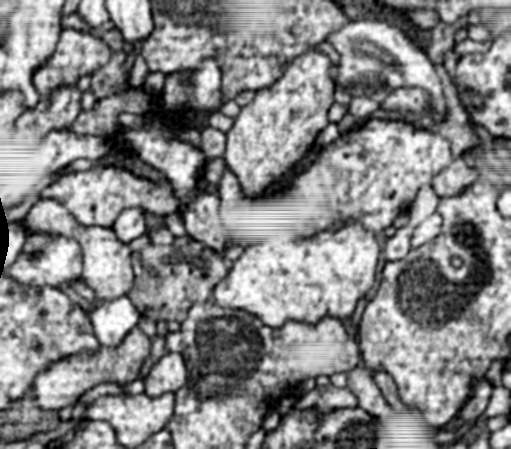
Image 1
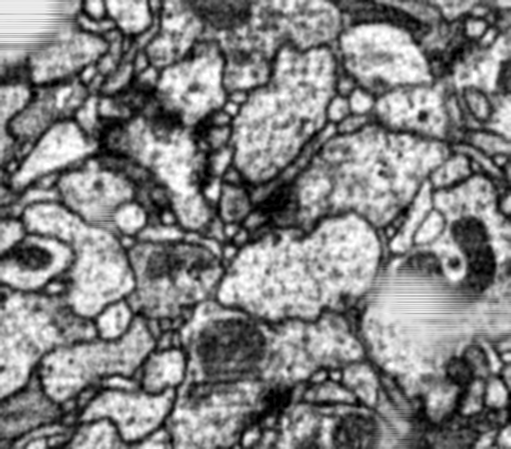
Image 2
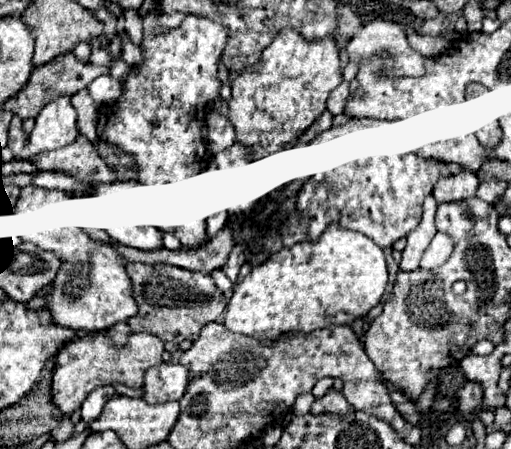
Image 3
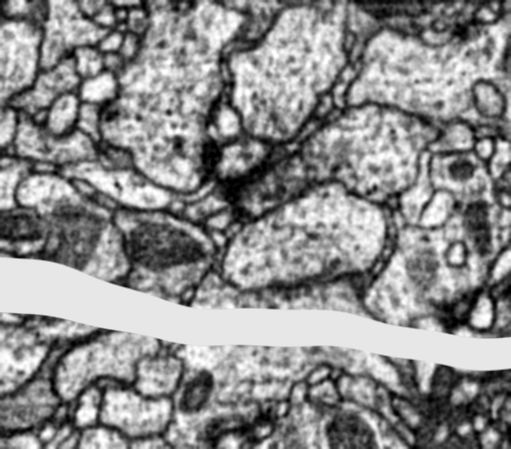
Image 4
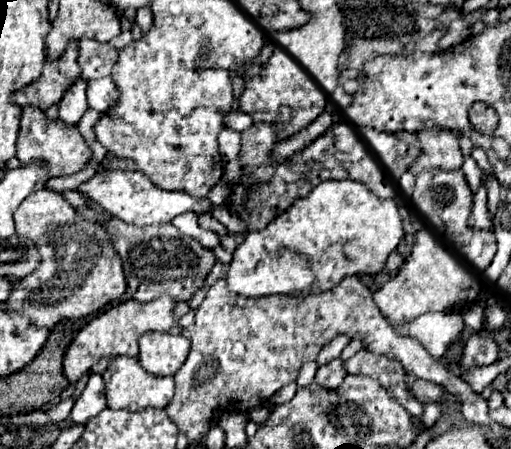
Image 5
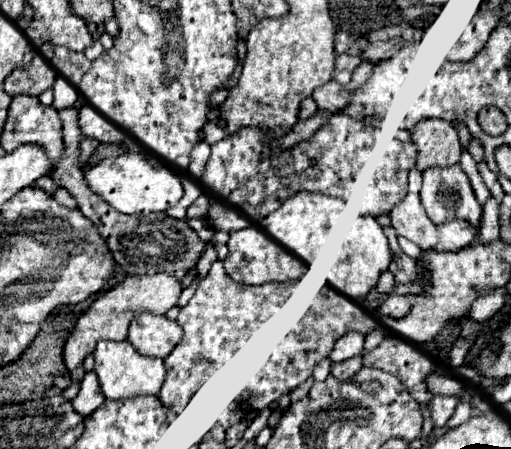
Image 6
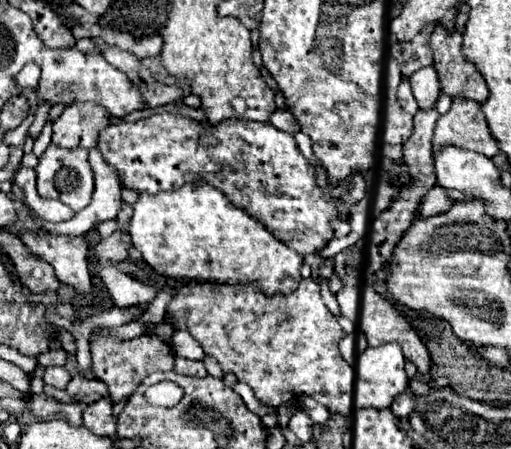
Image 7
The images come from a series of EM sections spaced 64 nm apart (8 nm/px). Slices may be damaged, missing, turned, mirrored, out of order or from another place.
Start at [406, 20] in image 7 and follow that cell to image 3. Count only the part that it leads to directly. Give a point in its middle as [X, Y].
[59, 22]

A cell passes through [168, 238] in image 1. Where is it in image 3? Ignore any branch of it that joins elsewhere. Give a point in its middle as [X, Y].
[215, 254]

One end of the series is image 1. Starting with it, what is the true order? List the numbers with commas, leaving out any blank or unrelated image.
1, 2, 3, 4, 5, 6, 7

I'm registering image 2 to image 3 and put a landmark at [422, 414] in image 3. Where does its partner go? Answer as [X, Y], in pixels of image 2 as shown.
[420, 404]

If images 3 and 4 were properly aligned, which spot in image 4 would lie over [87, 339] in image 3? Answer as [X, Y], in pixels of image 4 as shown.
[82, 344]

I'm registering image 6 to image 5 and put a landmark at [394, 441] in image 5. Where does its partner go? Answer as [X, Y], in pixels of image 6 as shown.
[408, 440]

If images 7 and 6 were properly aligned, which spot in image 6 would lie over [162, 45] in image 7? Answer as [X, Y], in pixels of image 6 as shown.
[337, 43]

